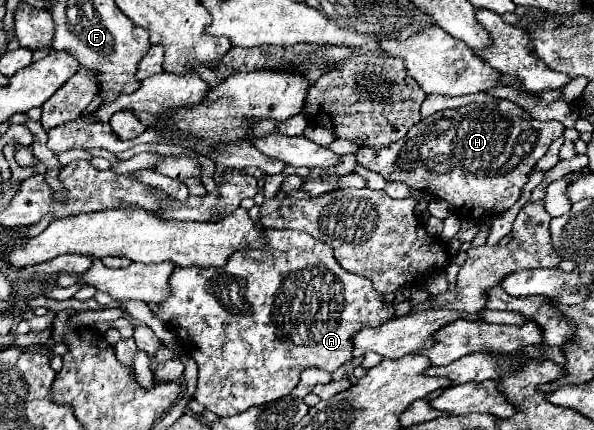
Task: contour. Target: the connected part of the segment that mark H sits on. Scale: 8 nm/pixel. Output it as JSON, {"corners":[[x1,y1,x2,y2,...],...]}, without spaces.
{"corners":[[510,100,468,104,452,110,440,110,428,118,422,118,408,130,404,138,386,148,374,150,362,146,356,152,356,160,360,166,382,174,388,182,404,182,410,188,432,192,464,214,504,214,520,198,520,192,536,162,546,154,548,146,562,136,562,132,564,126,560,122,534,120,526,110]]}

